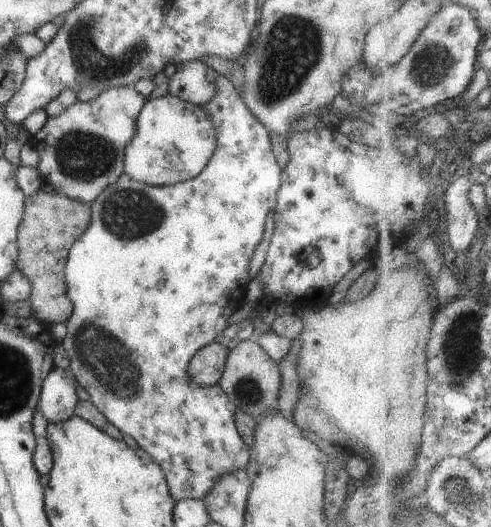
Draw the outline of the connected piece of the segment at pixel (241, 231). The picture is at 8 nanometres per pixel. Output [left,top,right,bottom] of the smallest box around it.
[61,75,281,501]

